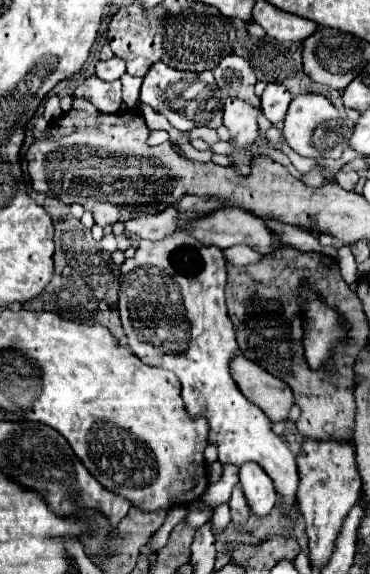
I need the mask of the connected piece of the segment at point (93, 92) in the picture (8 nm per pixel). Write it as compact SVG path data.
M90 76L86 78L80 86L76 86L74 90L74 98L86 98L88 102L92 102L100 112L108 112L108 114L116 114L116 110L120 110L122 104L122 96L120 96L120 80L114 82L104 82L98 76Z

